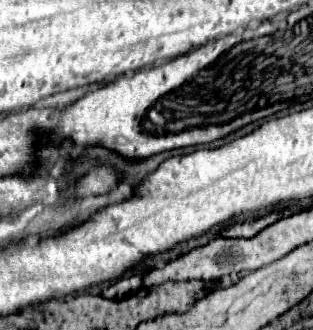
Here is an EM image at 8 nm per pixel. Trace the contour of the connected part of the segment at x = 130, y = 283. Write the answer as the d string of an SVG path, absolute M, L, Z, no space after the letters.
M132 275L132 277L122 277L118 279L116 283L112 283L108 289L102 291L104 297L108 299L120 299L120 297L126 297L128 293L134 293L136 289L140 289L142 283L140 283L140 275Z

